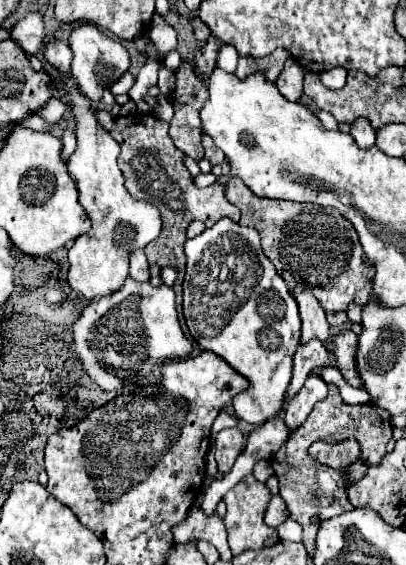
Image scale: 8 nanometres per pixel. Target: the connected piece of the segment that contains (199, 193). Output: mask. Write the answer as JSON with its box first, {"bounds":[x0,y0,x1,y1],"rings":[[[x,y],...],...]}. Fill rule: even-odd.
{"bounds":[110,113,240,271],"rings":[[[134,113],[128,117],[116,117],[110,135],[118,141],[122,149],[118,165],[124,173],[126,189],[134,199],[144,199],[158,207],[162,215],[162,233],[144,249],[148,263],[184,271],[186,255],[182,247],[186,241],[186,227],[190,225],[190,221],[202,219],[206,227],[212,227],[222,217],[230,217],[232,221],[240,219],[240,211],[225,196],[226,185],[216,181],[207,188],[196,187],[188,169],[182,163],[182,155],[176,155],[176,147],[172,139],[166,135],[166,123],[152,115]],[[178,189],[182,191],[182,195],[178,195]]]}

